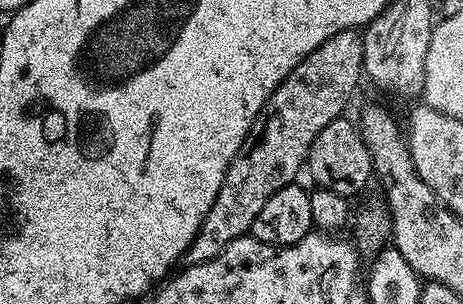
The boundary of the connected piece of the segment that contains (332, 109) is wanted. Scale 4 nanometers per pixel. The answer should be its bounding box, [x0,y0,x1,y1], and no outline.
[187,30,363,264]

